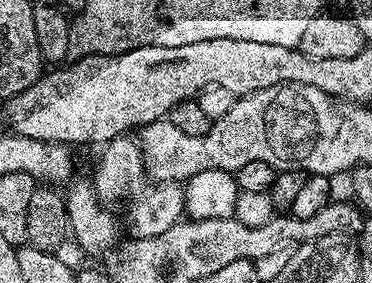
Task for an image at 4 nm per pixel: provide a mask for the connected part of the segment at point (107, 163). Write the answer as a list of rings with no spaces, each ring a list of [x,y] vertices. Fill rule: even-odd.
[[[120,136],[115,138],[112,142],[106,143],[102,150],[103,155],[99,158],[99,167],[95,170],[95,178],[93,177],[95,197],[103,204],[123,202],[123,210],[127,213],[127,226],[131,229],[129,232],[131,238],[161,236],[161,232],[173,228],[173,224],[177,224],[184,217],[183,186],[177,182],[152,182],[145,172],[143,158],[139,154],[139,144],[134,137]]]

